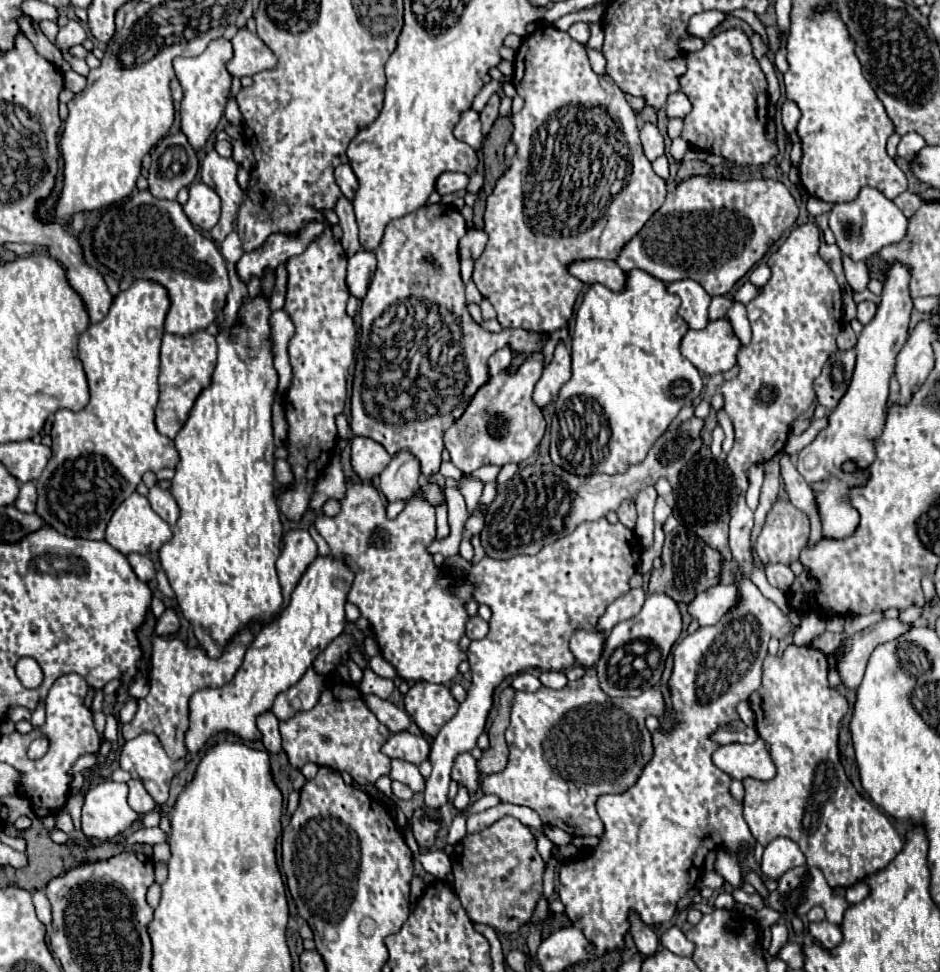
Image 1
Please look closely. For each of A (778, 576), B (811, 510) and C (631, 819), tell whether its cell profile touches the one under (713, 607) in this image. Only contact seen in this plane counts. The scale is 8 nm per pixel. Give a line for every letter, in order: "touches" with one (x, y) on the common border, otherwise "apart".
A: apart
B: apart
C: touches (730, 609)

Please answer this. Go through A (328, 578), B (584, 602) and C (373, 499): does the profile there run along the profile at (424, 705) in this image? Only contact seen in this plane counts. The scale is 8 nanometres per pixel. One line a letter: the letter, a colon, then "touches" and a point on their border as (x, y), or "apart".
A: apart
B: touches (446, 723)
C: touches (430, 682)

